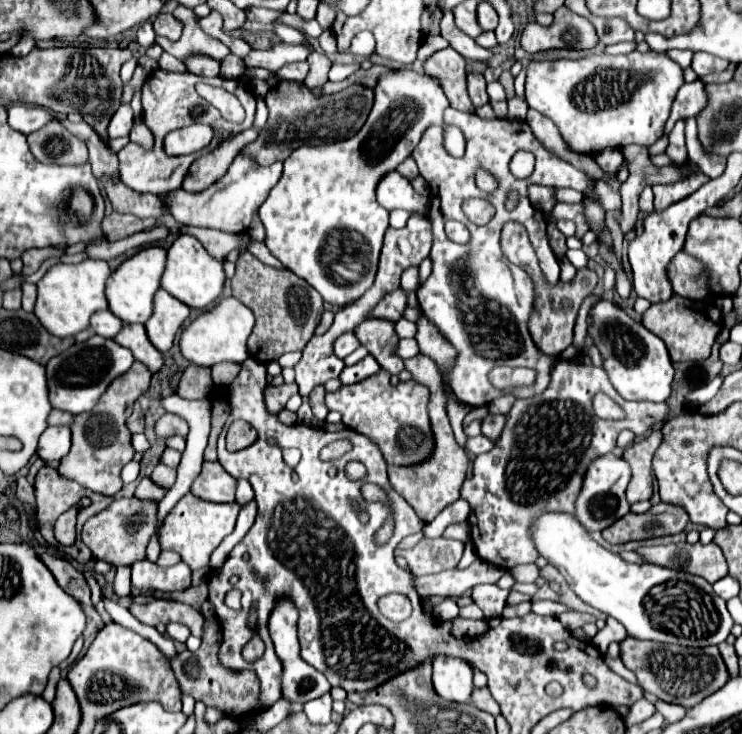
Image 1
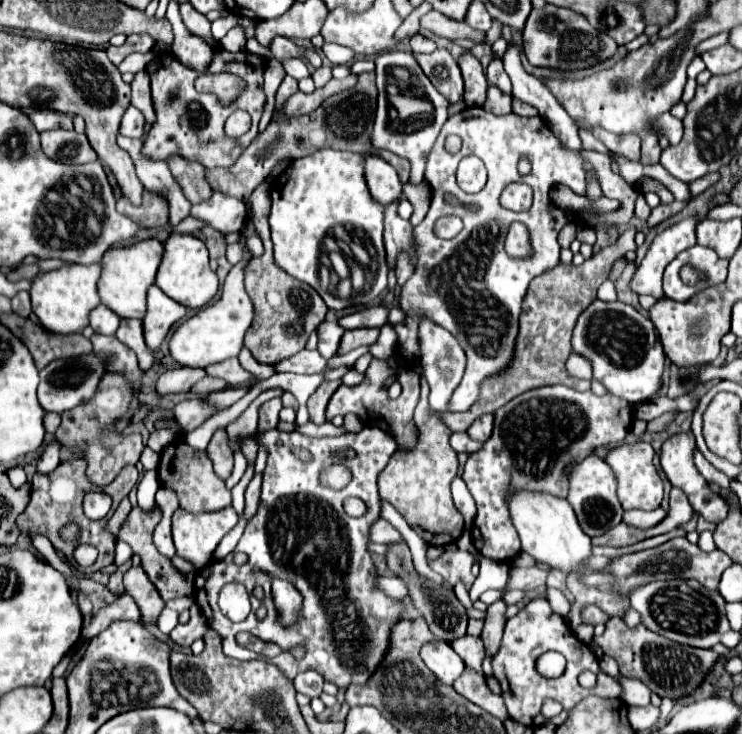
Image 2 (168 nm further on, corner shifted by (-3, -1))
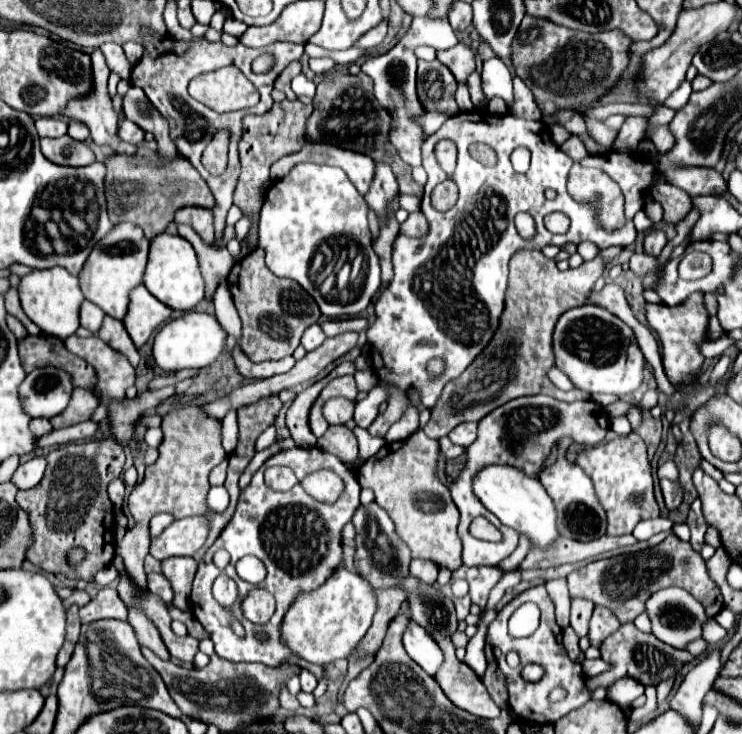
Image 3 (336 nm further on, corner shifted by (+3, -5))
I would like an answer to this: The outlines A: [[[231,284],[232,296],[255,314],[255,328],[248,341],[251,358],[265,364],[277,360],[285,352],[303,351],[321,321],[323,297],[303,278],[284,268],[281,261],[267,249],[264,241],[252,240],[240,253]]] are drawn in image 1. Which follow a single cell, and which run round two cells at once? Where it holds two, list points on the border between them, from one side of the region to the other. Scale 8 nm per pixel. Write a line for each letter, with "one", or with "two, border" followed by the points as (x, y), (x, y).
A: two, border (245, 250), (268, 265), (279, 269), (285, 268)

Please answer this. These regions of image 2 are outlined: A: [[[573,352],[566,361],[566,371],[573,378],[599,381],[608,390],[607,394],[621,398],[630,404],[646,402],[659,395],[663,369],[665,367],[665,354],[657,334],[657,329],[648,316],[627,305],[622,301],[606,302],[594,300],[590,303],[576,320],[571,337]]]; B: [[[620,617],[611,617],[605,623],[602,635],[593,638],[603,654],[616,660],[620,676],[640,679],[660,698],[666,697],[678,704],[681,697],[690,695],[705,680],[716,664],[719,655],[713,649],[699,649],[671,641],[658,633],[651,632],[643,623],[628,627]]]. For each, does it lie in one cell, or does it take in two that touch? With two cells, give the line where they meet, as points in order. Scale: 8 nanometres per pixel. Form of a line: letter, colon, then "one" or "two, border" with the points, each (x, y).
A: two, border (573, 352), (581, 354), (589, 362), (593, 378)
B: one

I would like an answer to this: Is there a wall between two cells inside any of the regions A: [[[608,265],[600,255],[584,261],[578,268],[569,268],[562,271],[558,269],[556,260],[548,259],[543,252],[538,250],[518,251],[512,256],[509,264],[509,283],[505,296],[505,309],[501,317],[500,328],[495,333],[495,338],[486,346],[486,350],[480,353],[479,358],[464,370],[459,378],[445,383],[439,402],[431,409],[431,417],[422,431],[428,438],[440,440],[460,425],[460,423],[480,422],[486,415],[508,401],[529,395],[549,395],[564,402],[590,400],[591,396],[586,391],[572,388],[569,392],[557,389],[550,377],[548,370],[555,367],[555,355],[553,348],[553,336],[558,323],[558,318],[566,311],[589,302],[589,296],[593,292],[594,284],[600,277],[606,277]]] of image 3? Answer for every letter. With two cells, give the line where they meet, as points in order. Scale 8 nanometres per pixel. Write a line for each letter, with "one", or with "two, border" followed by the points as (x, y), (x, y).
A: one

